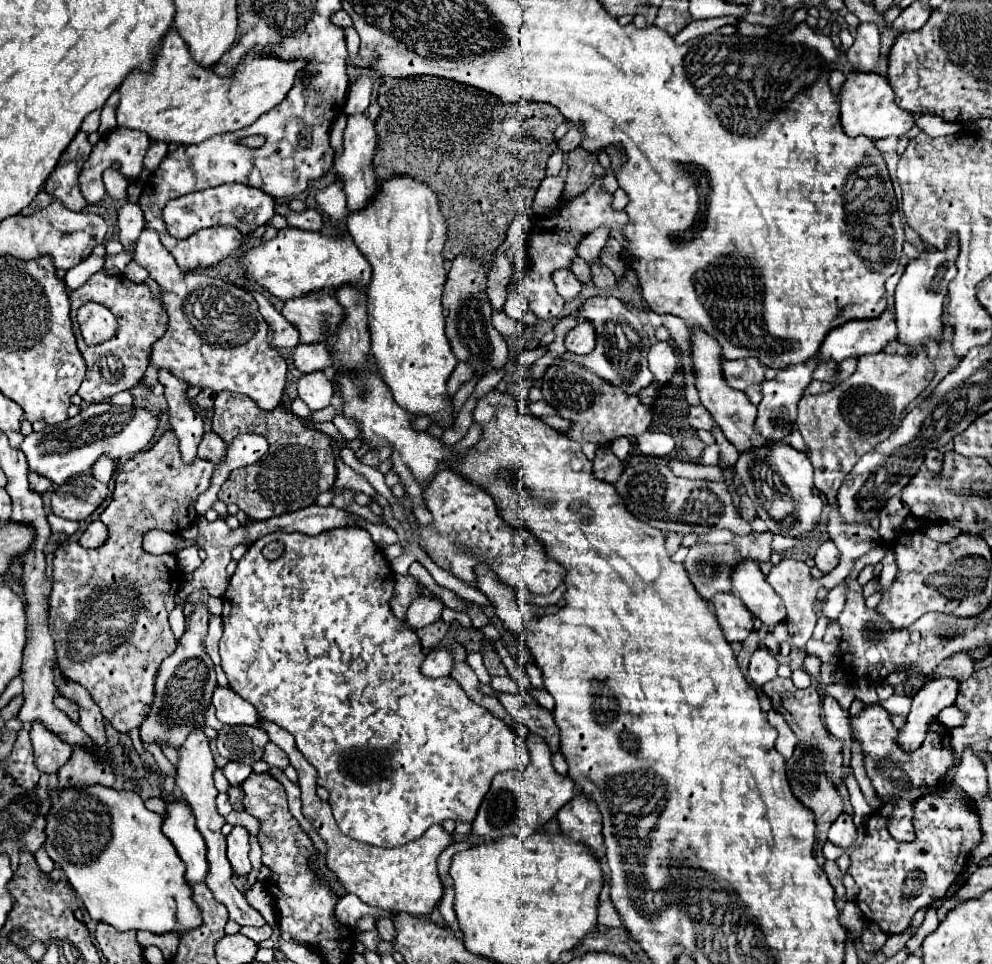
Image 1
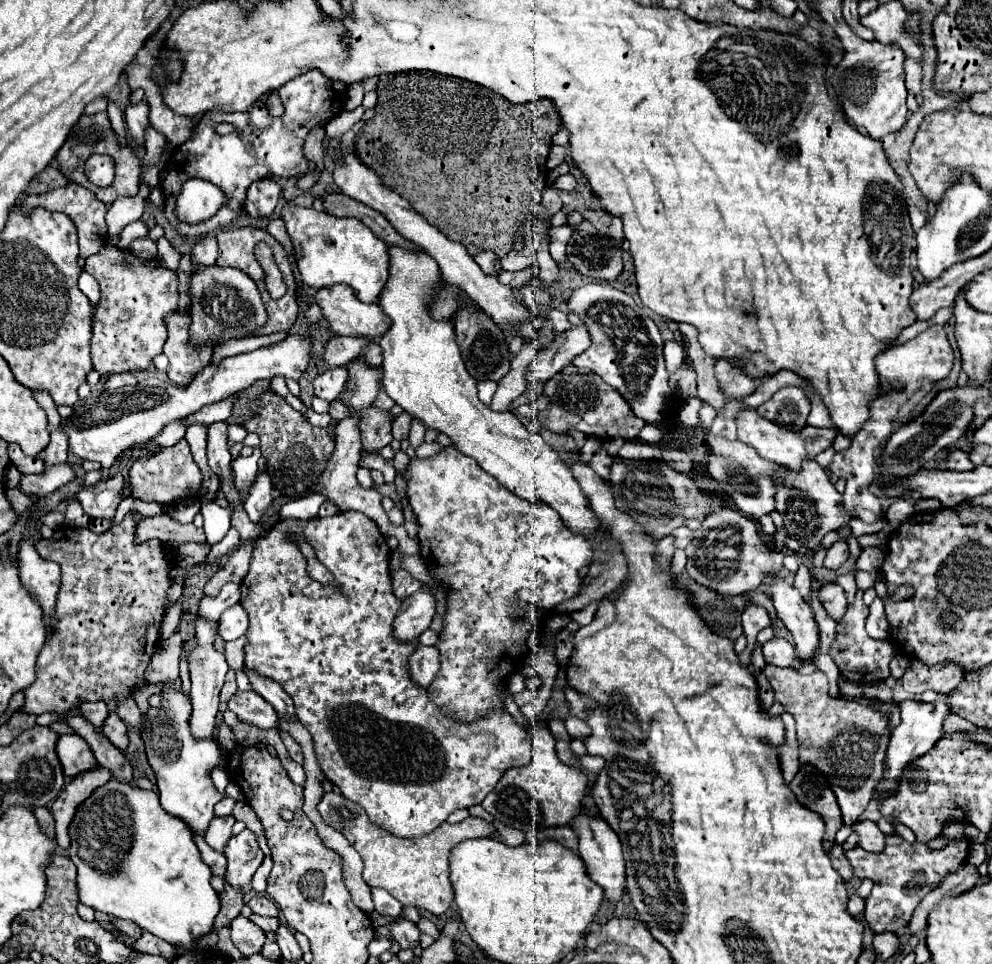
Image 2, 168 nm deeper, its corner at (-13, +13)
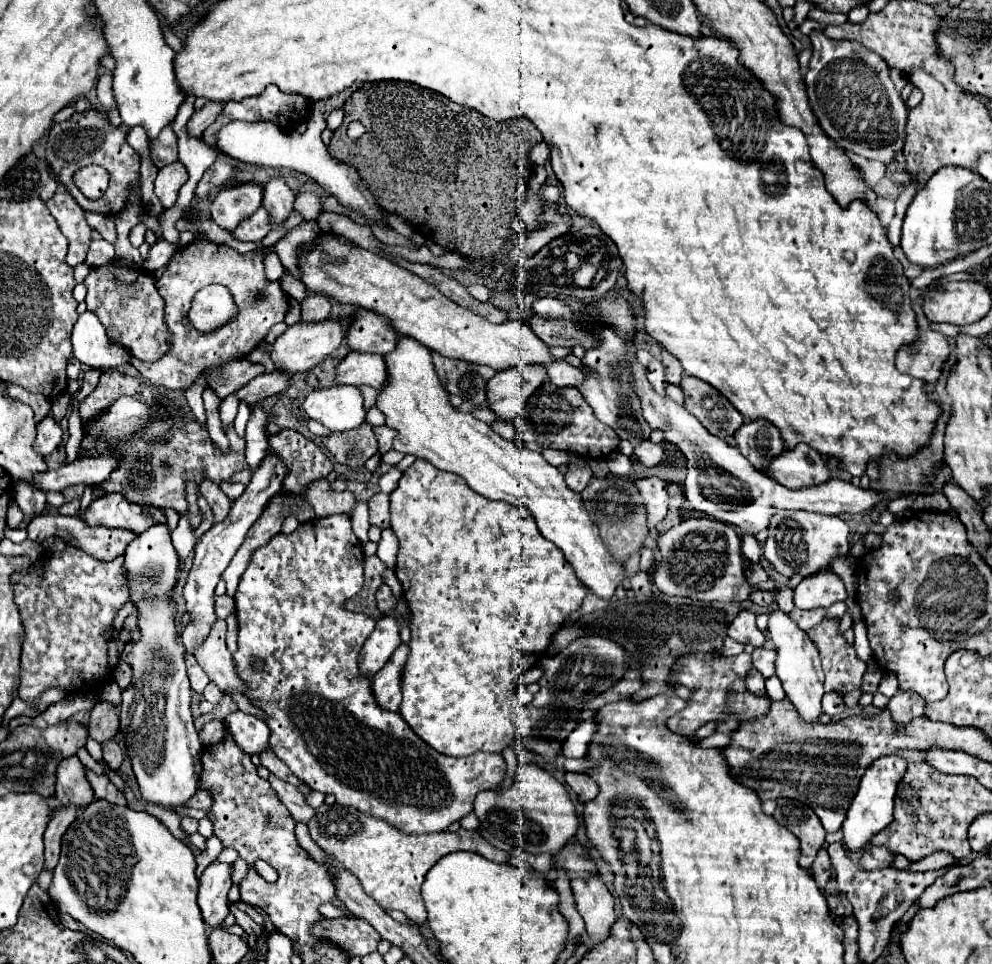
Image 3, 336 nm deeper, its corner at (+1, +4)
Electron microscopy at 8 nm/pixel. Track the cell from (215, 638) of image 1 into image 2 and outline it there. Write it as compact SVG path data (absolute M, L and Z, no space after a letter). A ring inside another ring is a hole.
M241 636L233 642L225 642L225 660L227 660L231 670L241 670L243 668L245 644L247 644L247 636Z

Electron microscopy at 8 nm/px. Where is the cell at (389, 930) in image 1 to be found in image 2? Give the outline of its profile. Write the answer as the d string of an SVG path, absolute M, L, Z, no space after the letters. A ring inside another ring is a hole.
M411 920L395 922L391 936L399 942L401 948L415 948L419 946L419 928Z

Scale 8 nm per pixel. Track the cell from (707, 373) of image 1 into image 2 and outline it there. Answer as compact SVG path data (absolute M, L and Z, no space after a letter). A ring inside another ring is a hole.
M743 410L739 414L737 434L739 434L739 440L743 440L745 444L751 444L763 458L777 462L791 470L801 470L803 460L813 460L819 452L833 446L835 436L837 436L833 428L815 428L815 426L805 426L799 432L787 432L787 428L779 428L777 424L771 424L769 420L755 416L755 410Z

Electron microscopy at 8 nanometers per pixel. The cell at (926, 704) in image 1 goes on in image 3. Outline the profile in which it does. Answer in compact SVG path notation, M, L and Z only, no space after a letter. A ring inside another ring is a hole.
M899 755L879 757L877 761L873 761L873 765L869 765L869 769L865 769L865 775L861 777L861 783L859 783L859 791L847 811L847 819L845 819L843 827L841 827L843 835L845 835L843 845L849 851L865 849L871 835L881 831L885 825L889 825L893 821L893 797L895 797L897 783L905 775L905 769L907 769L907 761Z

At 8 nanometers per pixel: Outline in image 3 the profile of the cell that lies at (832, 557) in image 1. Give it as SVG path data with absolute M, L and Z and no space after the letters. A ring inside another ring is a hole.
M825 569L825 573L815 573L813 577L805 577L795 587L795 607L799 609L815 609L815 607L829 607L837 601L855 601L847 595L843 579L833 571Z

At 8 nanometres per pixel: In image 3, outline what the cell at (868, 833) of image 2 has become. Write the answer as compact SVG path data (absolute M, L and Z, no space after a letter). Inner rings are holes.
M867 847L863 849L861 857L859 857L859 867L861 869L883 869L889 867L893 861L893 853L885 847Z

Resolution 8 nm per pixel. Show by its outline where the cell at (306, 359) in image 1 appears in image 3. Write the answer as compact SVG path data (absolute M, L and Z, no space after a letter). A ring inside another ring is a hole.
M351 351L335 369L335 381L341 385L371 385L379 389L385 379L385 361L375 353Z

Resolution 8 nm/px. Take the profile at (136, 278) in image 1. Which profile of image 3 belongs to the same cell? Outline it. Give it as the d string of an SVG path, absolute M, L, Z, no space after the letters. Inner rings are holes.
M87 213L87 221L91 227L95 227L101 237L109 243L115 243L117 241L117 231L115 231L115 223L113 223L113 217L109 215L97 215L97 213Z

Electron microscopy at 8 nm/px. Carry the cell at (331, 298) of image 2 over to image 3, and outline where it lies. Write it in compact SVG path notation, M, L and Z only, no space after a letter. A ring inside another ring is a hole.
M355 309L349 317L345 341L351 351L359 353L379 353L385 355L395 349L397 333L385 317L379 317L365 309Z

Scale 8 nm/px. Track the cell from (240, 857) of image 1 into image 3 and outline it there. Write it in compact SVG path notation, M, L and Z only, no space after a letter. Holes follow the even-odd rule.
M213 861L205 869L201 881L199 881L199 897L197 903L201 907L203 919L207 925L217 927L223 925L225 917L229 915L229 889L233 885L231 879L233 865L223 861Z

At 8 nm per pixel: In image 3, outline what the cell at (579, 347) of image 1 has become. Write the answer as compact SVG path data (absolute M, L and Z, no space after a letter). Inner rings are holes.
M527 365L525 369L505 369L505 371L497 371L491 381L487 383L487 401L489 401L489 409L497 413L499 419L513 419L517 417L517 413L521 413L521 405L541 387L541 383L545 381L545 369L541 369L541 365Z

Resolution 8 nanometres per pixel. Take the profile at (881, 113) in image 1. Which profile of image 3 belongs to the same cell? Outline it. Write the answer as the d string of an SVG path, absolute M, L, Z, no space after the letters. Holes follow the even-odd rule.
M813 31L811 35L813 43L813 57L809 63L809 73L805 75L805 85L807 85L807 95L811 109L823 127L823 131L835 139L841 147L855 151L857 155L865 159L875 159L875 161L893 161L895 151L903 149L905 141L905 101L893 87L893 81L889 77L889 65L877 53L865 49L857 41L847 41L839 59L835 59L835 39L825 37L823 31Z

